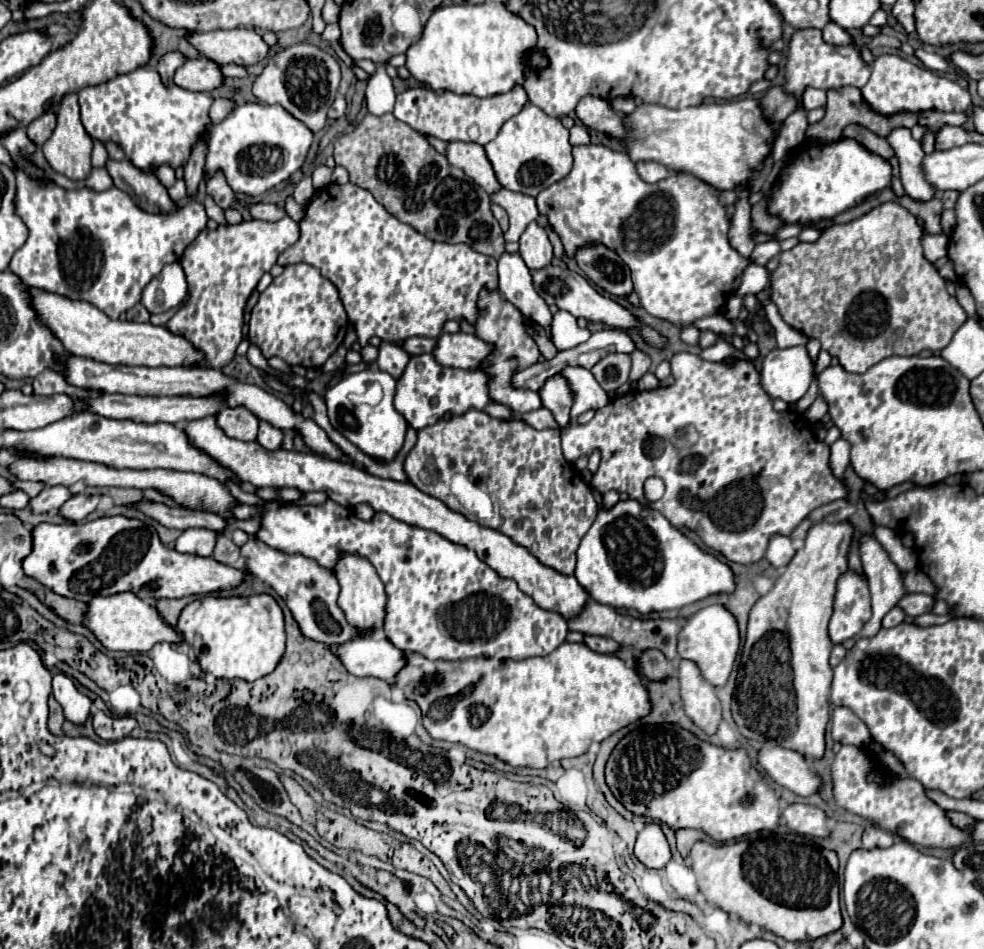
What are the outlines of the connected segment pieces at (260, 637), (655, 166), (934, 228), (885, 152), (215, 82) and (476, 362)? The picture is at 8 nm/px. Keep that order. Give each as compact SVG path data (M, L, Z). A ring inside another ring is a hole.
M268 594L248 598L204 596L194 600L182 610L178 630L186 644L196 652L202 672L222 680L242 678L254 682L274 672L286 648L284 616L278 602Z
M638 162L636 170L644 182L660 182L660 180L676 174L675 171L668 171L666 166L662 166L658 162Z
M906 198L906 210L910 210L914 216L918 216L924 222L926 234L940 234L940 212L942 212L942 202L938 198L932 198L928 202L918 202L918 200L908 200Z
M848 124L844 128L844 136L858 140L862 146L866 146L870 152L874 152L874 154L878 154L882 158L890 158L894 154L892 146L886 142L886 138L870 132L868 128L864 128L860 124Z
M206 56L196 60L186 60L174 74L174 84L180 88L188 88L192 92L212 92L224 84L224 76L220 66Z
M440 334L436 338L436 346L432 350L434 360L440 366L452 366L452 368L468 368L476 370L480 366L480 360L492 350L490 344L484 344L474 334Z

